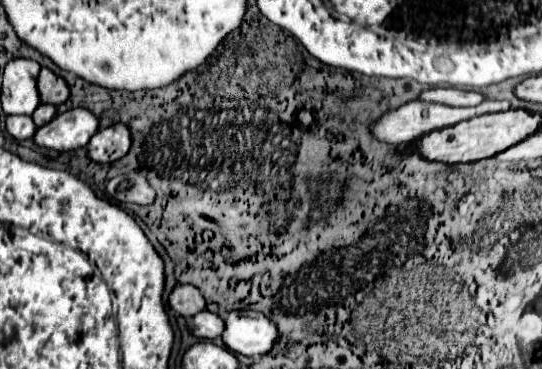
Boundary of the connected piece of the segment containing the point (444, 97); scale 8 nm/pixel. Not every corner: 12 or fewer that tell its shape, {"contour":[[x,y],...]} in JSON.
{"contour":[[431,88],[417,100],[447,106],[477,106],[479,92],[459,88]]}

